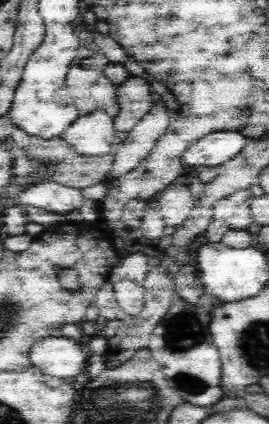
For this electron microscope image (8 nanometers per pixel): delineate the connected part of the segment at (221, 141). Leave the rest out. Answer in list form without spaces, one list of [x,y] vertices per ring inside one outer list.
[[[221,132],[221,134],[209,134],[191,148],[185,148],[181,154],[181,164],[185,168],[197,168],[197,166],[225,166],[235,156],[239,156],[249,146],[249,138],[237,134],[237,132]]]

